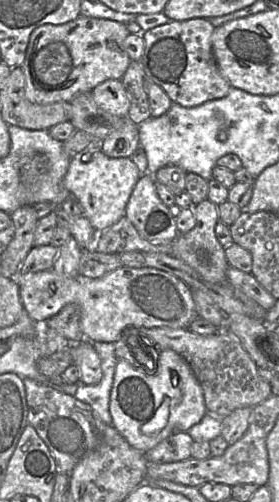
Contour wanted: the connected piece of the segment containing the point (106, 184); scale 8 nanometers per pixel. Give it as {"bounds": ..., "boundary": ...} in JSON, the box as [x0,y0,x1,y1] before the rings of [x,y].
{"bounds":[63,148,141,233],"boundary":[[[100,148],[94,150],[86,163],[82,161],[83,155],[84,152],[79,152],[70,160],[63,183],[82,208],[82,215],[99,233],[125,216],[126,205],[141,173],[131,158],[111,158]]]}

